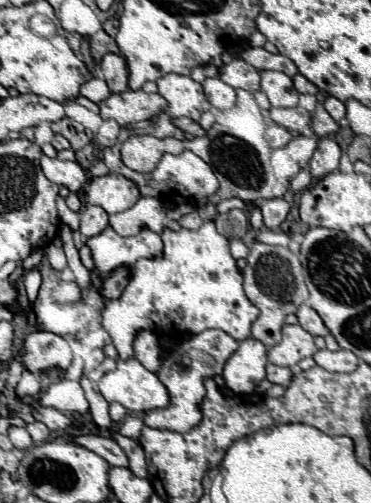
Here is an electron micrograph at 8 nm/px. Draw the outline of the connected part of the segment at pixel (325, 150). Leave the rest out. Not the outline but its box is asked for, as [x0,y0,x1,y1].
[310,137,340,179]

